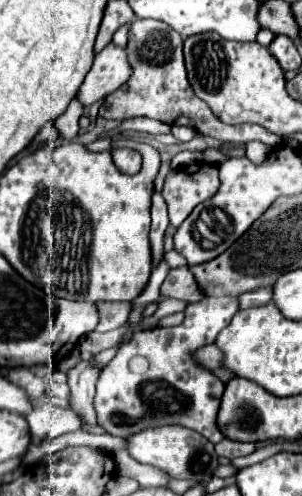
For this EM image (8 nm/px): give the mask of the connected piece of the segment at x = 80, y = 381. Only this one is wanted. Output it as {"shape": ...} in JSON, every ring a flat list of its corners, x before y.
{"shape":[[94,359,80,361,76,367,72,367,66,377,68,377,68,387,70,387,70,403,72,409,78,411,88,425,96,425,96,413,92,409,92,399,94,399,94,389,96,389,96,377,100,375,100,367,94,363]]}

